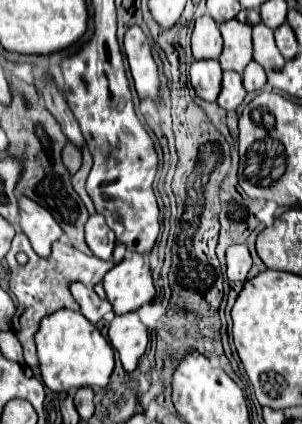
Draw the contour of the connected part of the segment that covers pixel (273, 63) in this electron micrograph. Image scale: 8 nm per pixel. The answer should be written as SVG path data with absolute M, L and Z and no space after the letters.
M263 23L253 25L253 59L259 65L263 65L265 71L281 69L285 63L283 55L279 53L279 49L275 45L273 31Z

